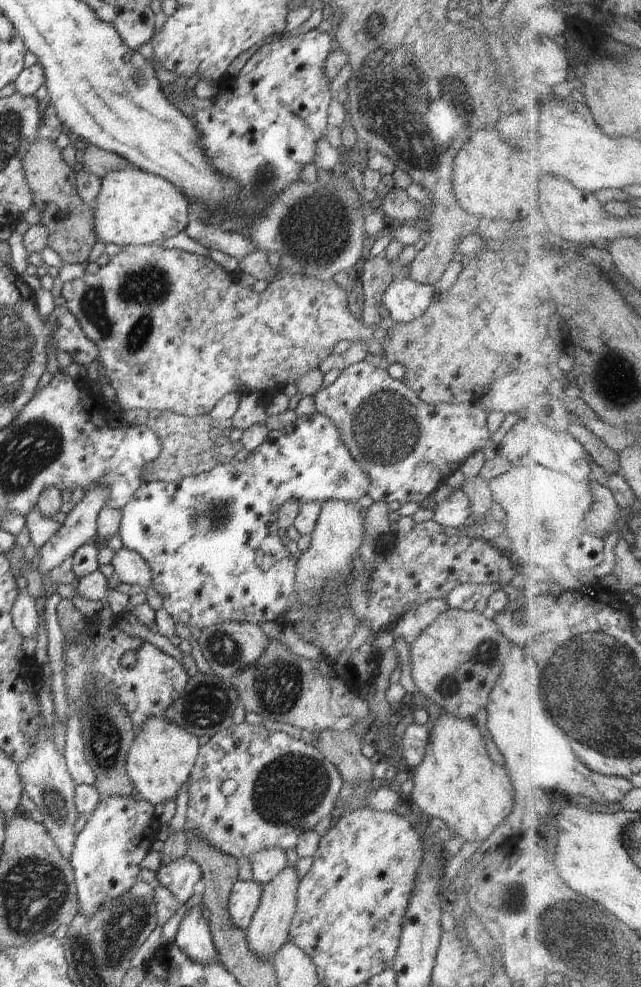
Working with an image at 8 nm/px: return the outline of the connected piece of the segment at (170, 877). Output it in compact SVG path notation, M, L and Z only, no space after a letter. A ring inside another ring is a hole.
M188 857L168 864L161 864L155 872L155 883L168 888L180 904L188 902L194 895L194 886L201 879L201 868Z

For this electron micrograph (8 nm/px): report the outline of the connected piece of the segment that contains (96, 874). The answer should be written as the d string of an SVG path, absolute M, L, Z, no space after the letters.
M112 796L99 800L77 835L69 860L74 871L81 914L92 918L102 904L133 888L140 875L140 863L151 851L159 826L154 806L144 798L135 800L132 796Z

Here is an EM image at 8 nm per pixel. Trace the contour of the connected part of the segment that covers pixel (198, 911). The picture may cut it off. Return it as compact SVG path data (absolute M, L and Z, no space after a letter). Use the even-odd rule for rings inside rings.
M196 904L187 909L178 926L174 945L180 948L188 958L192 958L192 962L218 961L209 922L202 915L202 905Z

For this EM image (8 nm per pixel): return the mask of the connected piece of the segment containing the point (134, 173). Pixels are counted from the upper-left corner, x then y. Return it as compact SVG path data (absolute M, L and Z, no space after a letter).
M138 167L106 174L93 211L94 232L104 244L146 246L176 236L188 226L188 198L171 182Z

